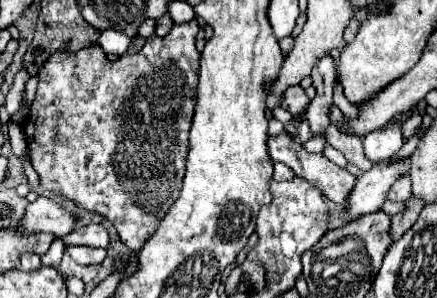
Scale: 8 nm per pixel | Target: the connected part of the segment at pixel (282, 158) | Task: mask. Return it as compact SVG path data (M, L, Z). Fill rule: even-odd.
M281 132L277 136L267 136L267 150L269 150L271 162L283 162L285 166L289 166L293 170L295 176L307 180L313 188L319 188L329 200L333 200L335 204L345 204L347 192L351 192L351 188L357 180L347 170L343 170L343 168L335 166L333 162L329 162L323 154L309 154L299 142L289 138L285 132Z

